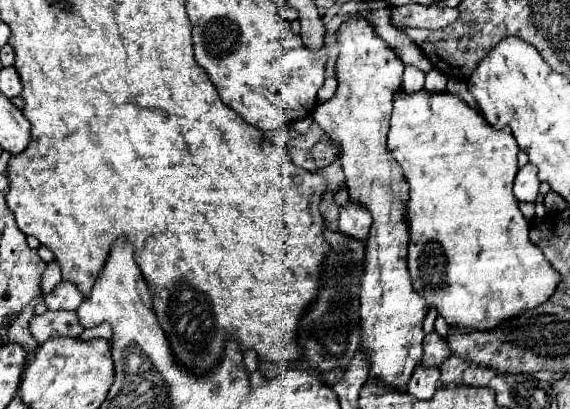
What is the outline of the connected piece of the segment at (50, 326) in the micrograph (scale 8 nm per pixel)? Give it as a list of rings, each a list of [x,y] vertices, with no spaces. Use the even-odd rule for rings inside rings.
[[[45,312],[39,316],[33,316],[29,322],[29,330],[33,334],[33,338],[43,344],[49,338],[55,336],[69,336],[69,338],[79,338],[79,334],[83,332],[83,326],[77,320],[75,312]]]

